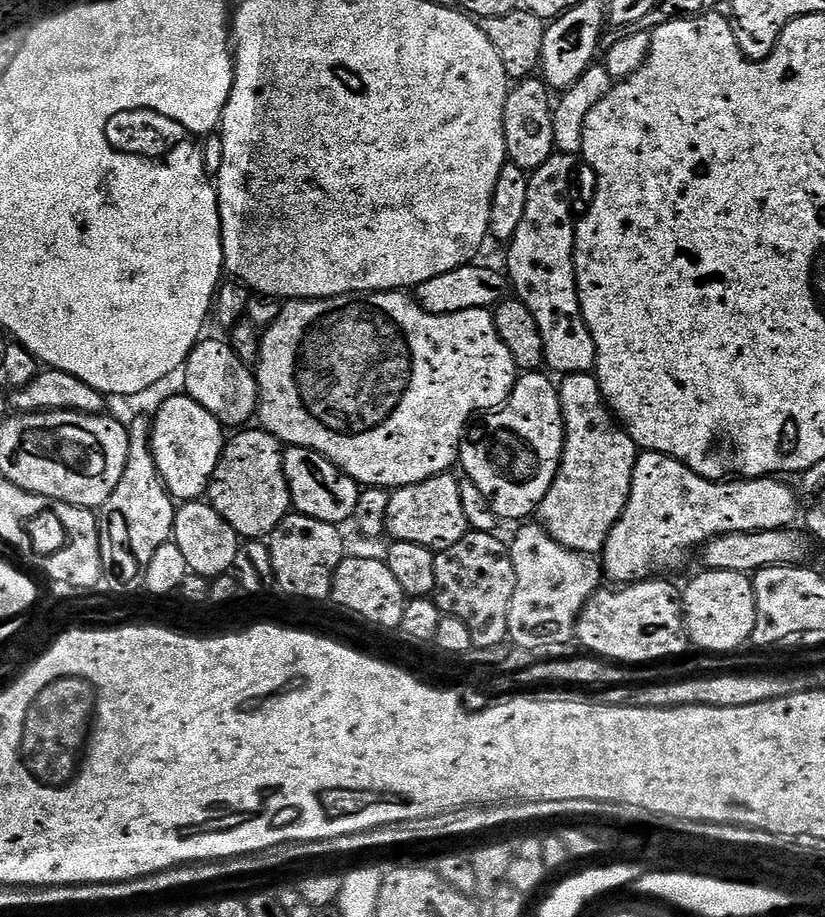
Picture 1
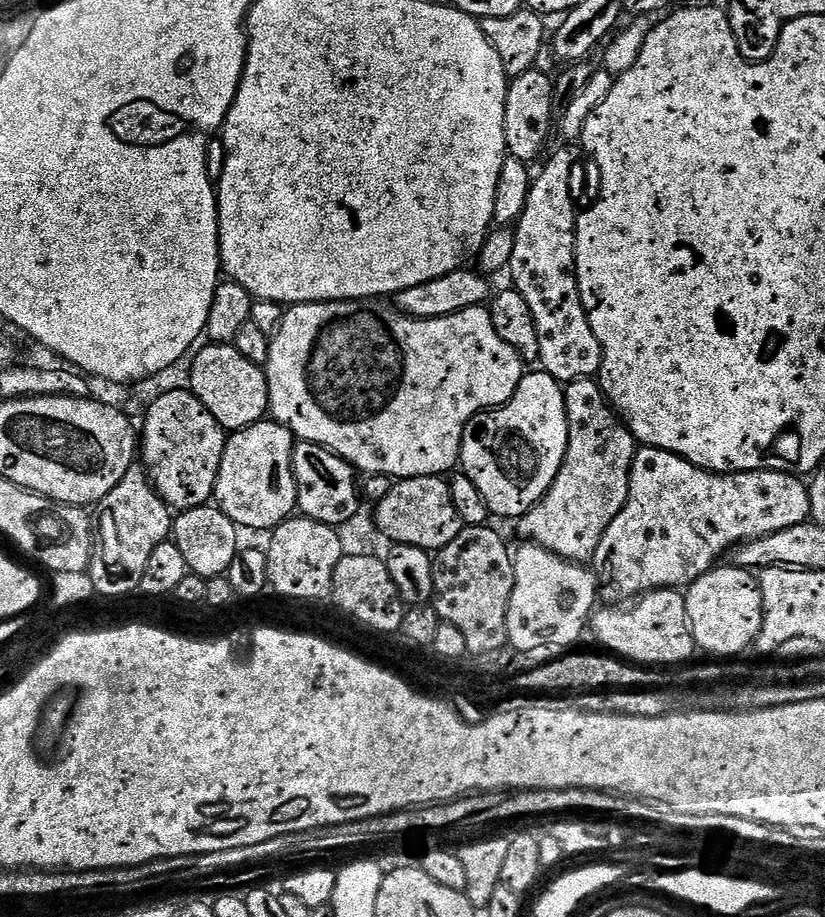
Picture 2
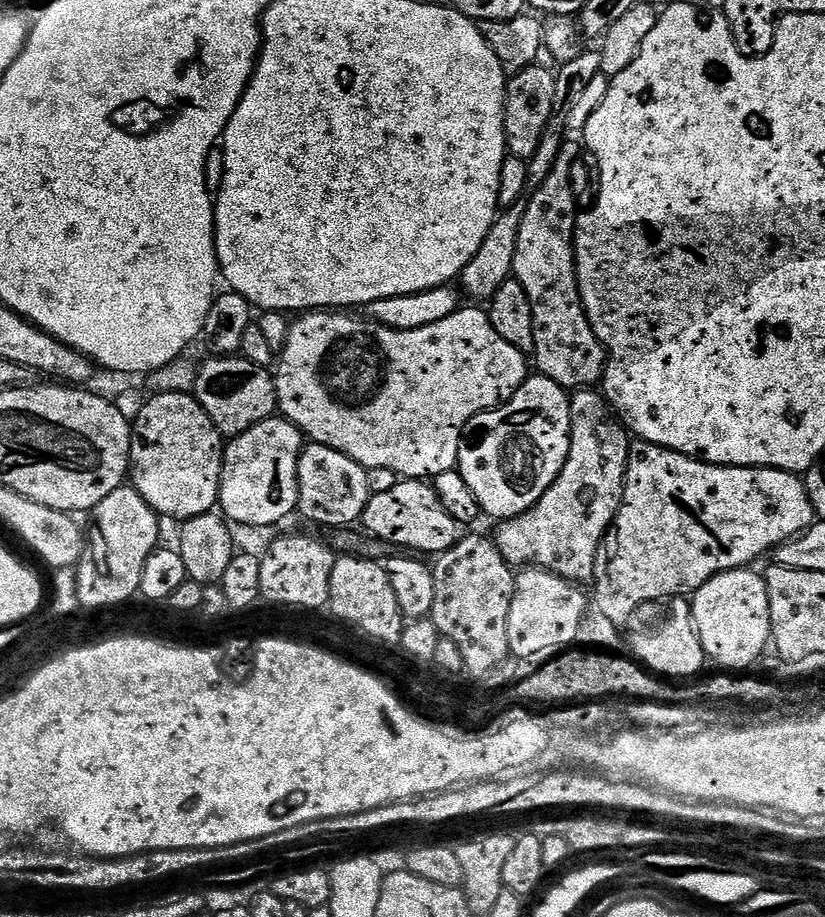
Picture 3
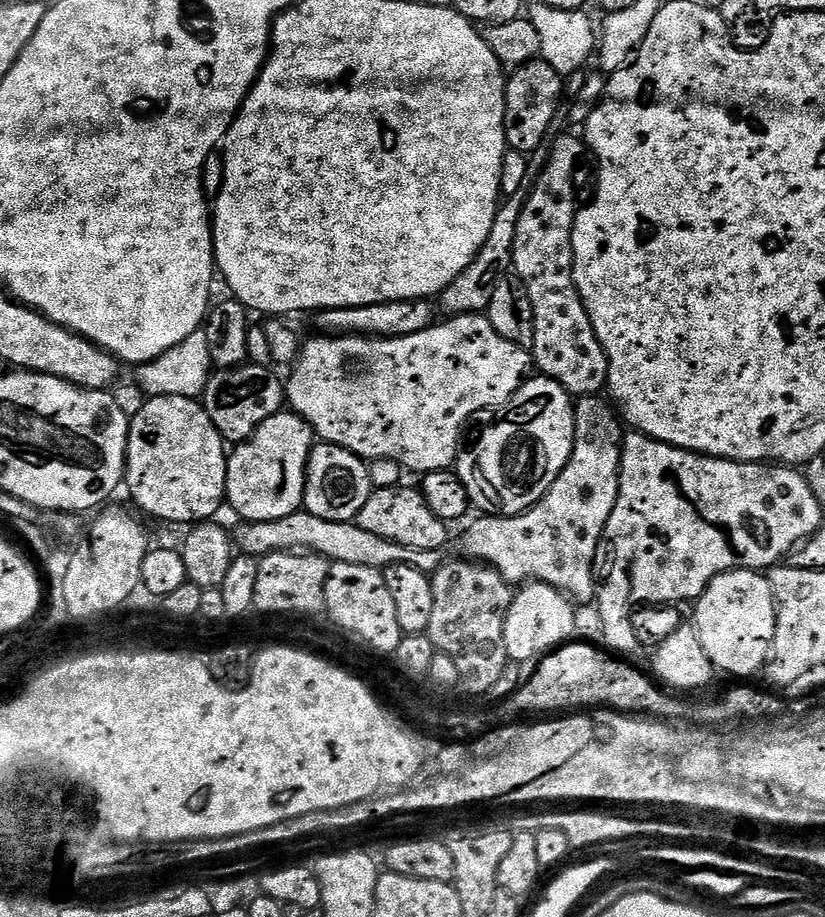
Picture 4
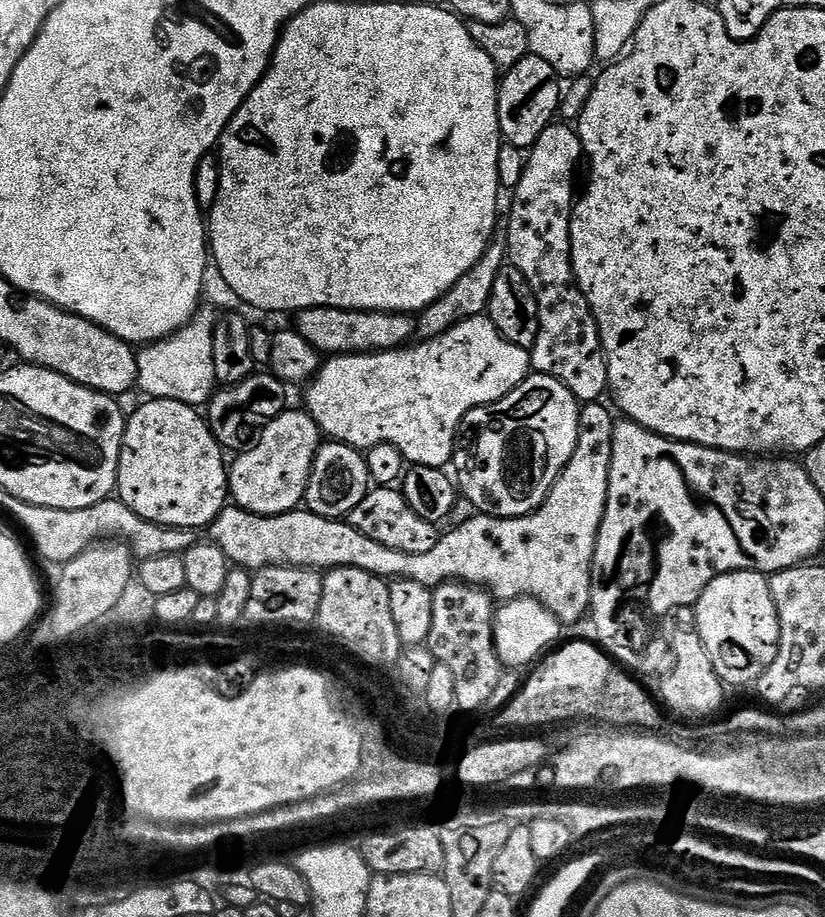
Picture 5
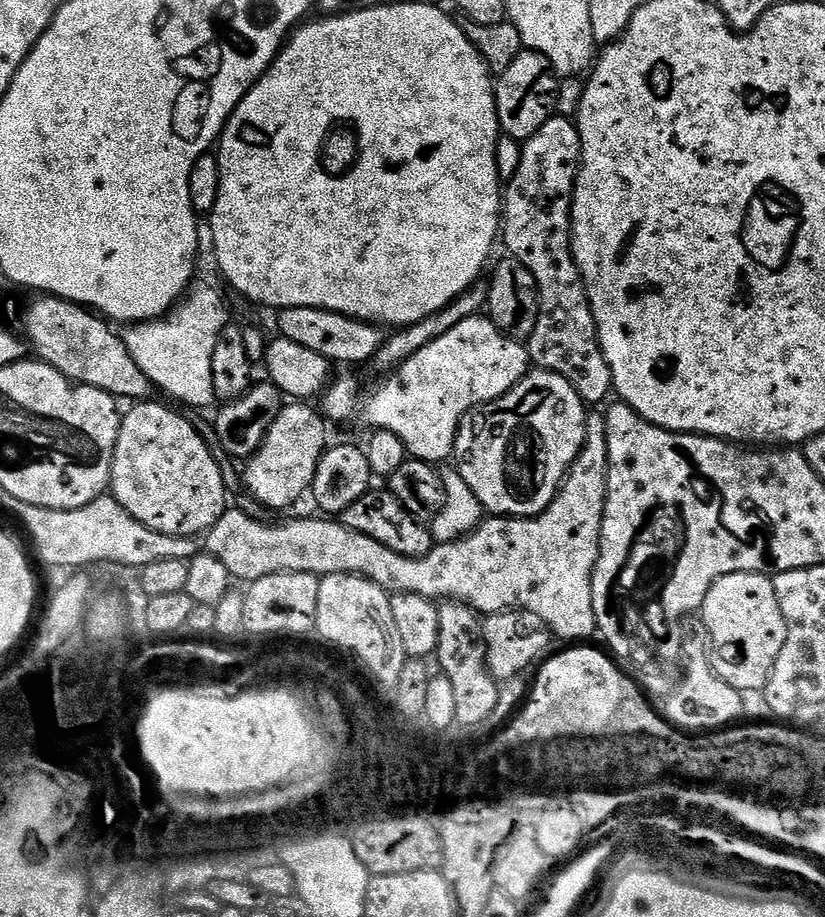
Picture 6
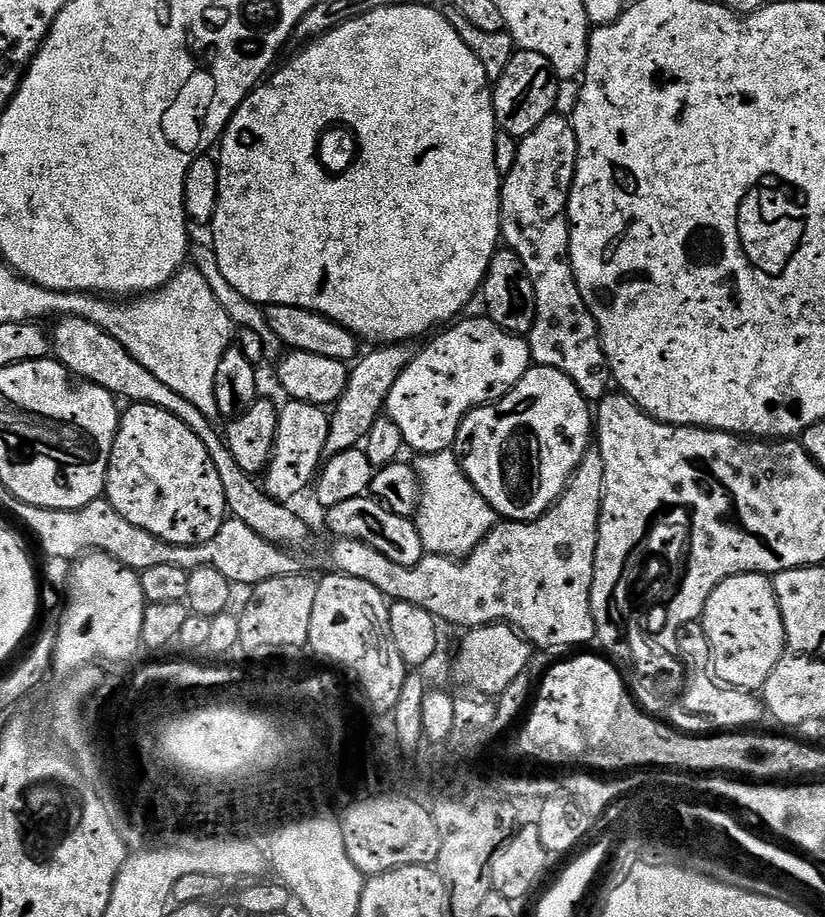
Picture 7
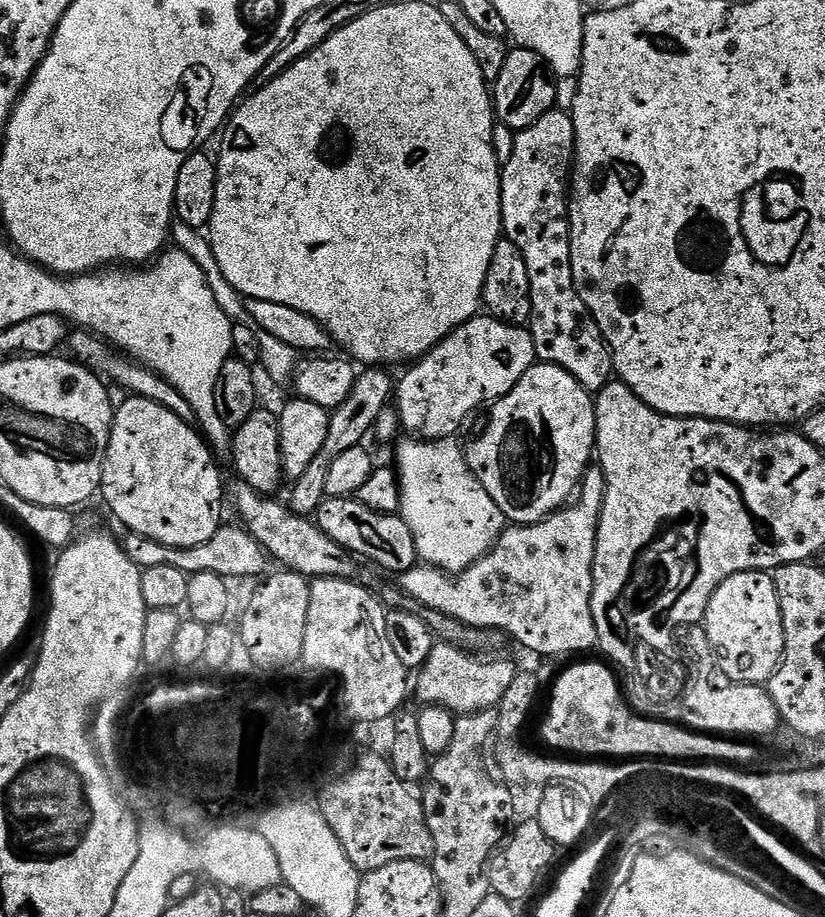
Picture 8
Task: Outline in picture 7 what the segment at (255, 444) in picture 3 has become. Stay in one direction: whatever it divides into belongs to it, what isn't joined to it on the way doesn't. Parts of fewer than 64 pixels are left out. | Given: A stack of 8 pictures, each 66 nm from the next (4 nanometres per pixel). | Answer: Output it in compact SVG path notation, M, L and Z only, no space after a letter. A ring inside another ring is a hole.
M288 400L285 405L285 408L279 409L276 441L272 444L272 457L268 459L268 467L262 476L262 487L275 500L292 502L299 492L307 488L309 491L322 467L329 413L318 406L297 400Z

